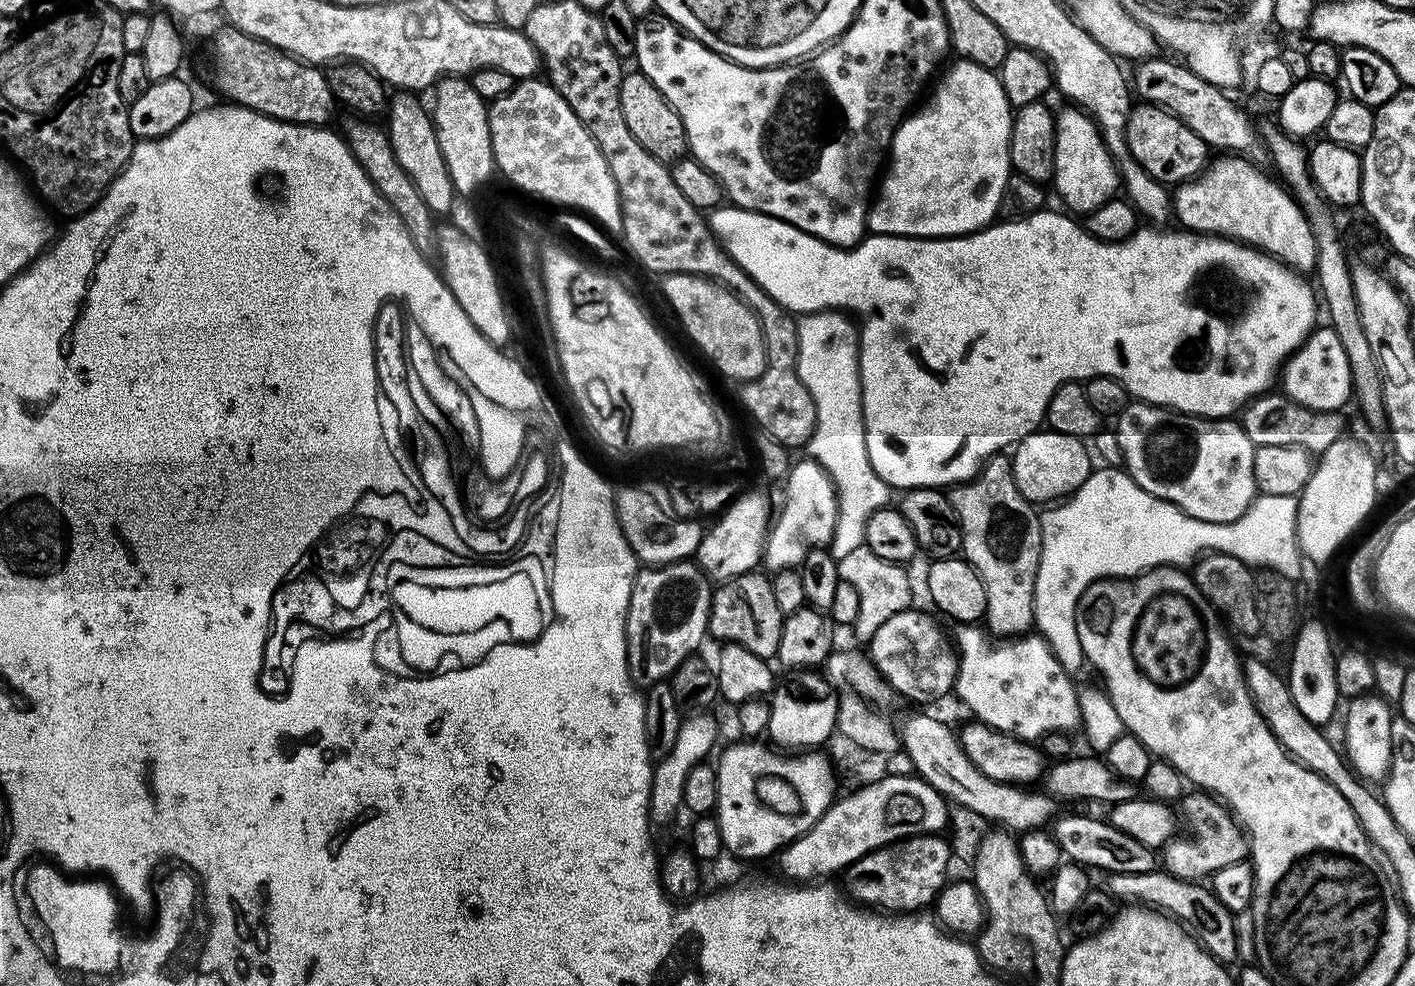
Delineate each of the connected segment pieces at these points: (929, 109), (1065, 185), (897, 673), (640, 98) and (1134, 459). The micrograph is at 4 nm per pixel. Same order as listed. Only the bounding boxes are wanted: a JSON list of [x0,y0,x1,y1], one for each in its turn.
[[866,58,1014,238],[1052,106,1122,212],[878,615,958,701],[620,70,689,166],[1114,403,1257,524]]

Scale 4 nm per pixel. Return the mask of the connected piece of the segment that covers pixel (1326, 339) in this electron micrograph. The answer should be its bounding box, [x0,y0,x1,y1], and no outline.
[1282,326,1353,412]

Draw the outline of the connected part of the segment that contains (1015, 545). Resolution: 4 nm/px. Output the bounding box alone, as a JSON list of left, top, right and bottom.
[950,454,1040,638]

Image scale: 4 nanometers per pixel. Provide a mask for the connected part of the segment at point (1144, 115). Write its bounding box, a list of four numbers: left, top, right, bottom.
[1124,102,1209,186]

